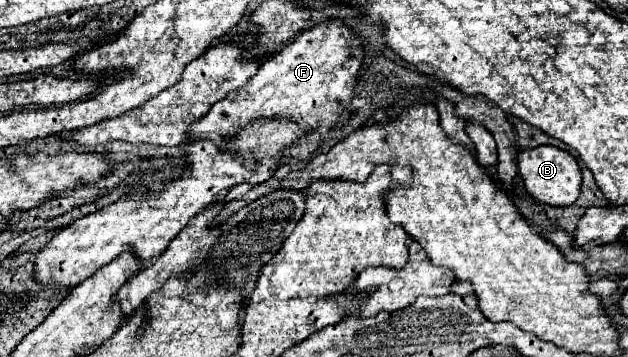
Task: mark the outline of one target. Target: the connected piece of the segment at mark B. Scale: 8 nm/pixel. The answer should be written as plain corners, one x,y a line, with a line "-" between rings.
536,146
536,148
520,150
518,152
518,174
524,182
528,196
540,204
568,206
568,204
574,204
580,194
582,174
580,174
576,158
556,146

